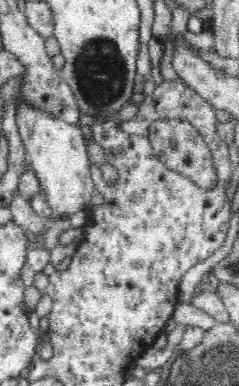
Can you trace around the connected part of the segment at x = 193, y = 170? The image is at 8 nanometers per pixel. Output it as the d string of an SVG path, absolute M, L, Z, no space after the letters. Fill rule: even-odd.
M159 119L152 121L148 132L148 141L156 158L172 174L176 174L196 184L205 191L214 190L221 184L220 168L212 156L208 141L196 126L180 119Z

